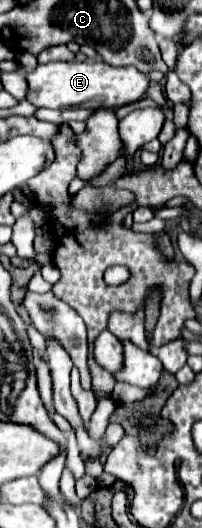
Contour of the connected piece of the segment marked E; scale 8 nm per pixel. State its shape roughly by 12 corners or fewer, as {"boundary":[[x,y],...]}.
{"boundary":[[55,61],[27,73],[49,109],[119,109],[163,73],[105,61]]}

